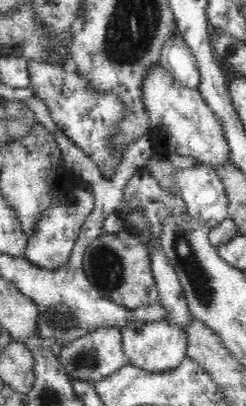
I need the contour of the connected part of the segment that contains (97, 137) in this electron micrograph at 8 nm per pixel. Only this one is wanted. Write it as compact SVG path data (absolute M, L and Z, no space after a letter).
M29 60L29 85L35 97L45 102L52 120L98 165L102 177L113 179L127 145L114 155L110 139L118 132L118 123L126 116L126 107L112 91L95 91L75 69L39 60Z

